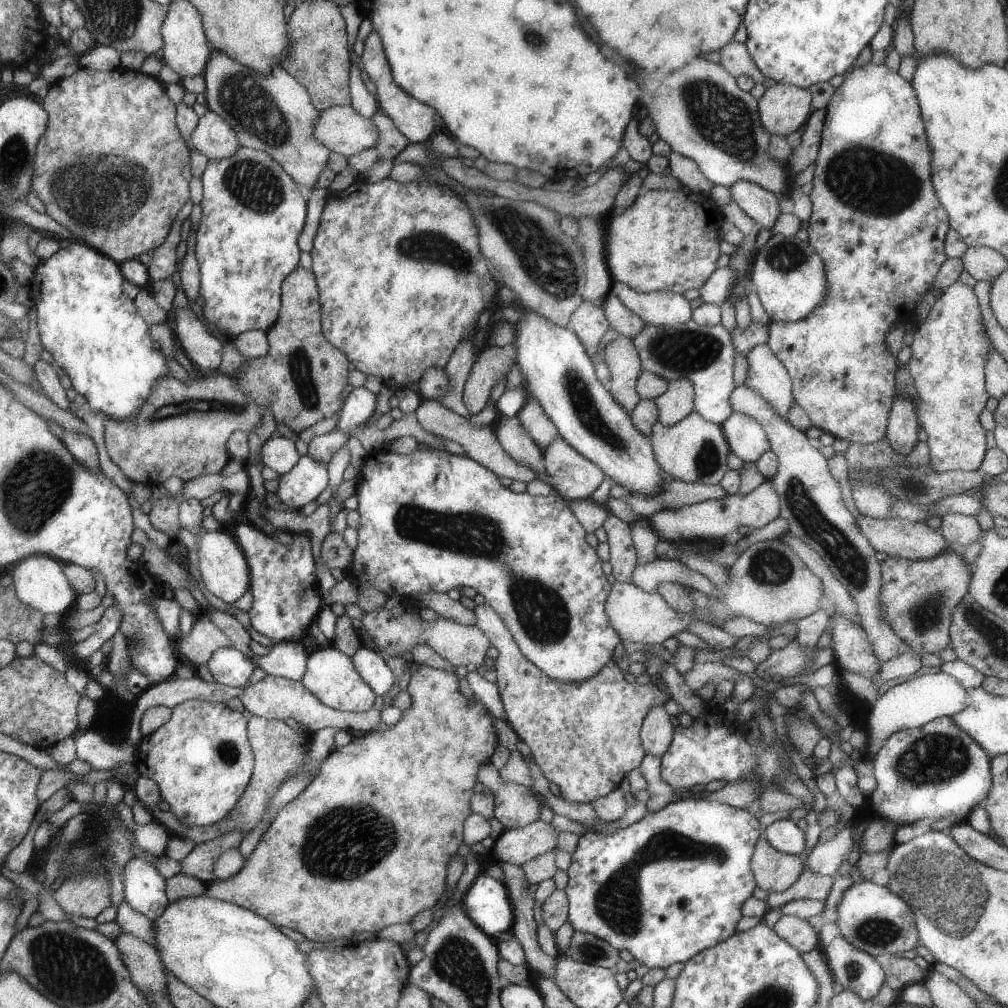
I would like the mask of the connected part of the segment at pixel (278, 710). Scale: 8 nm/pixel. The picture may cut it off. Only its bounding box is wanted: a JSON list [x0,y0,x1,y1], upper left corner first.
[237,675,381,734]

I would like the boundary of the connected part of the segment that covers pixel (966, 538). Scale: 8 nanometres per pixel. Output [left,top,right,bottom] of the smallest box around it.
[940,513,982,546]

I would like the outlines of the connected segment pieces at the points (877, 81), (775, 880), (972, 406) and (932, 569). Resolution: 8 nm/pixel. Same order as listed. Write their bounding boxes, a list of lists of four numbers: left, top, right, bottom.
[[767,61,951,443],[751,836,802,893],[906,282,992,471],[881,548,971,653]]

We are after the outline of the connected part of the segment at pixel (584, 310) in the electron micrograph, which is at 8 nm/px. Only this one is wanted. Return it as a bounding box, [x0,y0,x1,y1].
[567,301,610,362]

